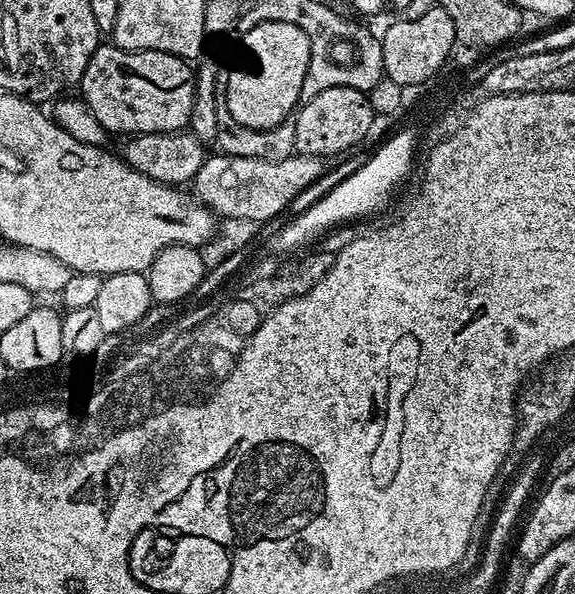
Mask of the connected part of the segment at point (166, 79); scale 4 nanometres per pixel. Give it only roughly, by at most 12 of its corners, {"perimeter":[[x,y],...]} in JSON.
{"perimeter":[[91,54],[79,96],[106,133],[189,127],[175,54]]}

